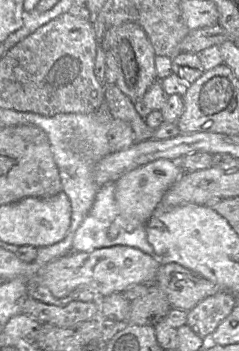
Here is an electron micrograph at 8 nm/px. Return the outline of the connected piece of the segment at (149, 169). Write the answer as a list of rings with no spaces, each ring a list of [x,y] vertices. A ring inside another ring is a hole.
[[[160,158],[137,167],[120,177],[115,182],[115,200],[118,206],[118,216],[109,227],[108,237],[115,238],[122,230],[132,232],[136,228],[144,226],[166,191],[182,173],[183,170],[178,161]]]

